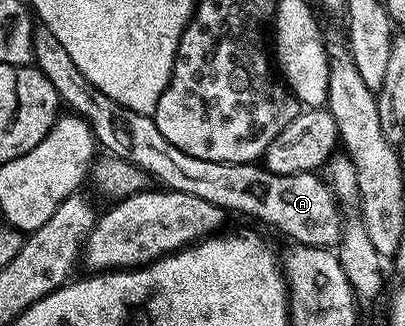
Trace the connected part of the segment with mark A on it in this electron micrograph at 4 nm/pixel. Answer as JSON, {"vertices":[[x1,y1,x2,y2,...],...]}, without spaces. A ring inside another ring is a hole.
{"vertices":[[37,25,33,28,33,58,38,71,43,73,43,77,47,77,47,81,51,81,51,85,55,85,55,93,61,98,62,104,72,114,80,115,82,119,89,122,89,128,93,131,93,138,97,140,102,148,106,147,108,154,115,159,122,159,131,165,135,165,140,171,145,172,150,180,158,179,162,188,170,191,178,191,179,193,191,193,194,197,203,197,203,201,211,201,211,205,219,205,227,213,238,211,241,215,250,215,253,219,258,219,261,223,266,223,269,227,278,227,283,234,293,243,302,243,308,247,328,247,332,248,341,241,341,229,343,226,343,211,339,206,337,198,333,196,333,190,330,189,328,183,317,171,304,171,303,173,291,173,290,175,280,175,279,173,271,173,263,165,252,163,224,163,223,161,203,161,203,157,191,157,191,153,183,153,183,149,175,149,175,145,171,145,171,141,167,141,167,137,163,137,163,133,159,133,159,125,154,121,152,115,144,115,143,113,135,113,135,109,127,109,127,105,119,105,119,101,111,101,111,97,107,97,107,93,103,93,99,89,95,89,95,85,91,85,91,81,87,81,87,77,83,77,83,72,79,70,79,65,75,65,75,61,71,61,67,49,63,49,63,44,59,42,59,37,55,37,55,33,51,33,51,29,47,29,44,25]]}

